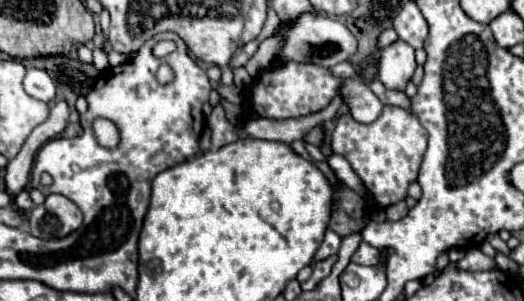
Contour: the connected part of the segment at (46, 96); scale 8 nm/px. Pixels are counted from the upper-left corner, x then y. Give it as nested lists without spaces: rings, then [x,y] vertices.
[[[27,69],[23,85],[25,91],[39,101],[49,103],[55,99],[55,79],[45,69]]]

